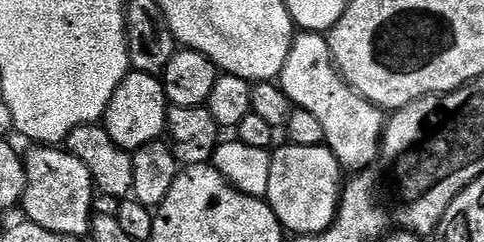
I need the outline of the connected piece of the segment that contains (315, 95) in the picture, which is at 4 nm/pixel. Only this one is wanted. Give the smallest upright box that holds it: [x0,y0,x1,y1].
[279,31,386,169]

